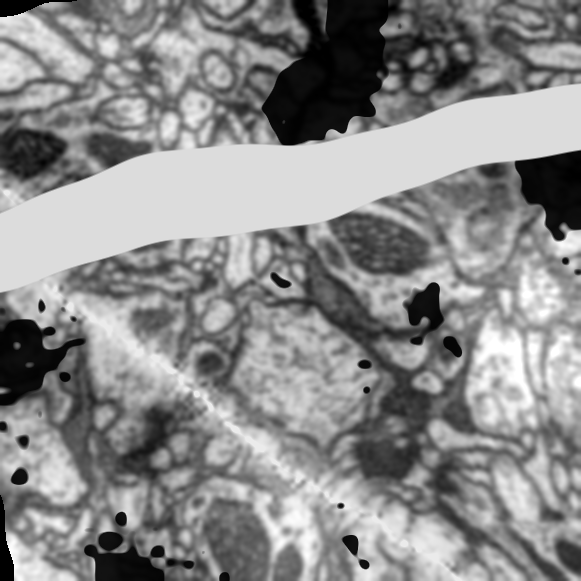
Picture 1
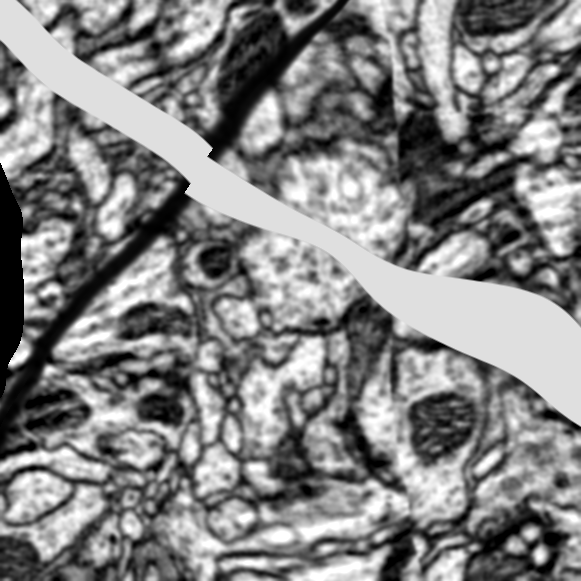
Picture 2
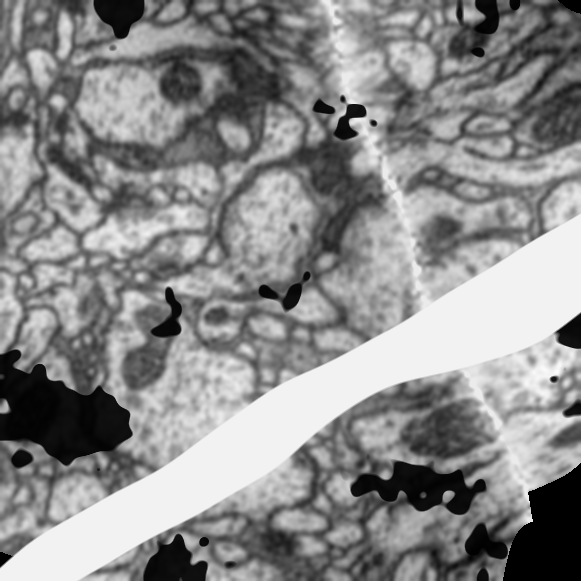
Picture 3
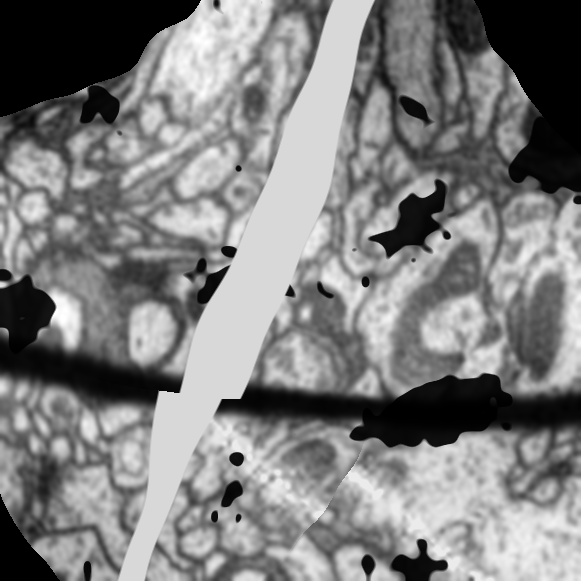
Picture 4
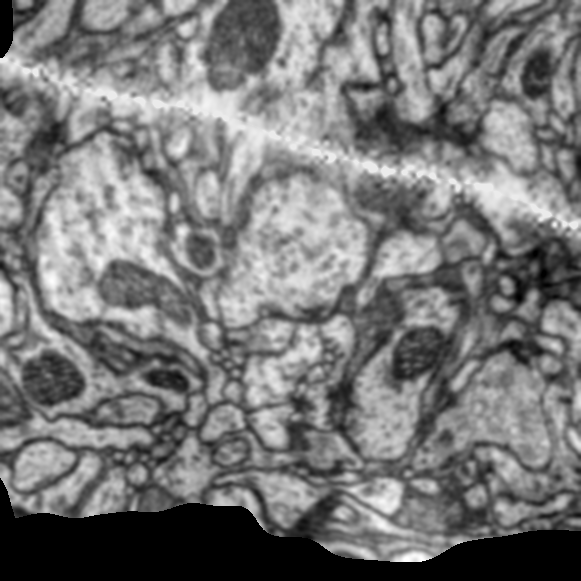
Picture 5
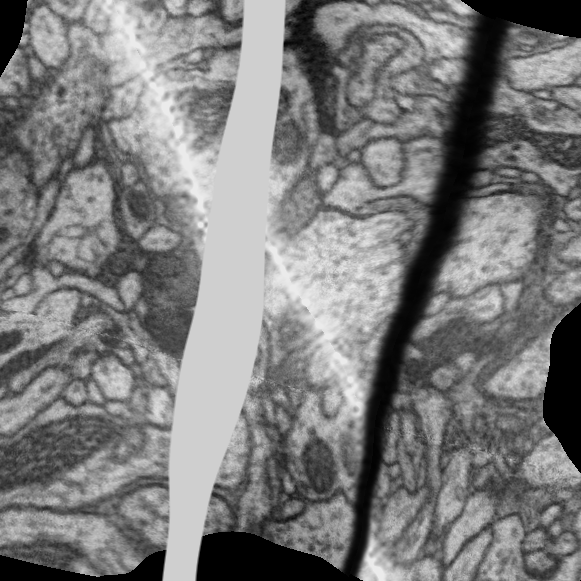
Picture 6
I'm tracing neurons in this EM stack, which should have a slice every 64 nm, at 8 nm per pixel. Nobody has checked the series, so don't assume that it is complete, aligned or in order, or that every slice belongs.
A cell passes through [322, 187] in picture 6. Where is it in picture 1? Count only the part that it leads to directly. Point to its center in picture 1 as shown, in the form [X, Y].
[298, 270]

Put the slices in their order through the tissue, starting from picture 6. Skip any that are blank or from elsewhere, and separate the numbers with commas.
6, 1, 2, 5, 3, 4

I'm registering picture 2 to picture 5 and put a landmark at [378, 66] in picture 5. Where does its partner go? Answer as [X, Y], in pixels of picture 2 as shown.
[403, 76]

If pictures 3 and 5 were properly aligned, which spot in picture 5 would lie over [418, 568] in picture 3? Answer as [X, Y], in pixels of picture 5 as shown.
[100, 8]

